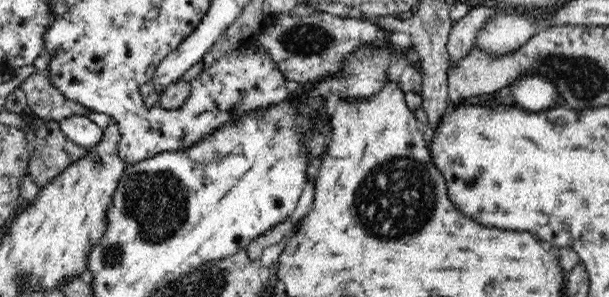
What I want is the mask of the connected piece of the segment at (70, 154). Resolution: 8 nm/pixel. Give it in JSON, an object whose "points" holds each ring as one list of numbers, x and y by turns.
{"points":[[44,121,34,131,36,141,29,161,29,176,40,189,60,174,63,169,89,155,89,148,79,146,61,131,57,121]]}

